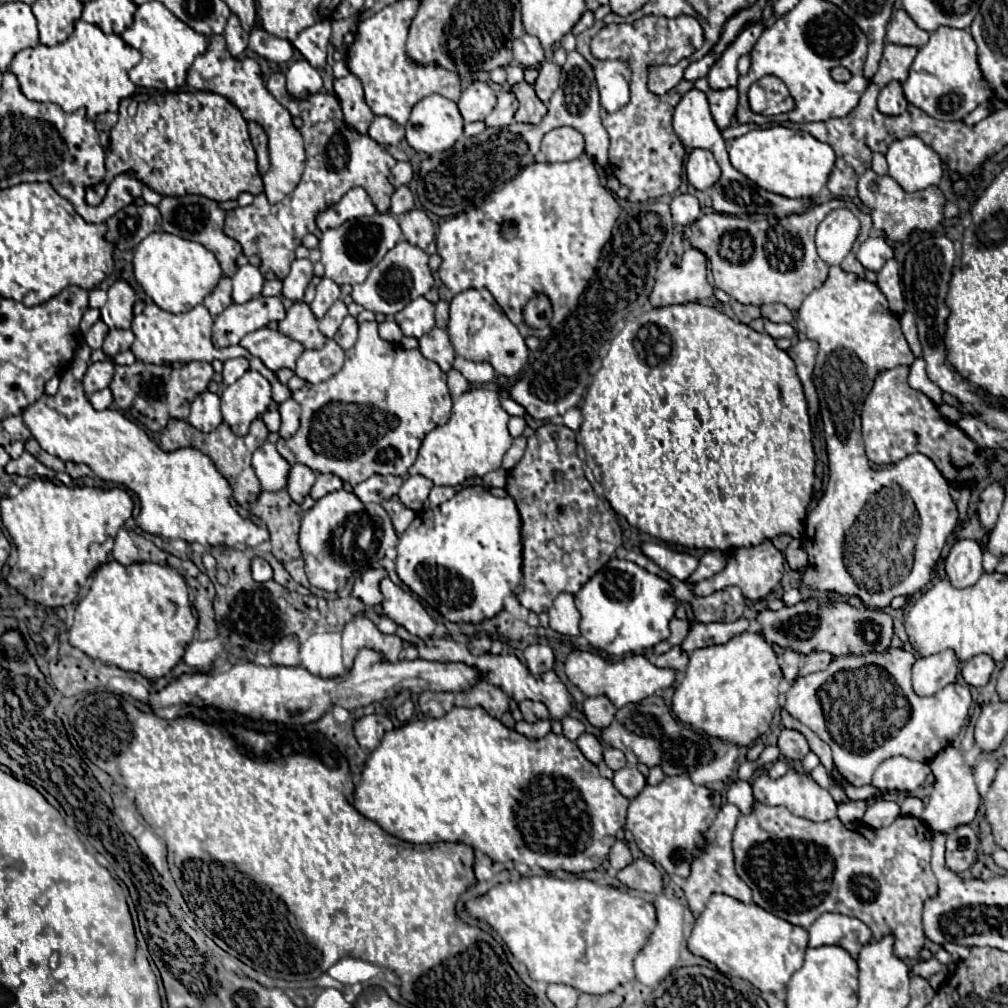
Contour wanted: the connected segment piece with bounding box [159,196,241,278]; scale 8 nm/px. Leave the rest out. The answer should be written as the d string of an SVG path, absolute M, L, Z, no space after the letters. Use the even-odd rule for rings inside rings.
M181 196L181 198L163 198L159 204L161 216L163 216L163 230L193 242L203 244L209 252L213 252L221 264L223 276L233 276L237 272L237 256L241 254L241 244L229 236L225 236L223 232L223 220L225 220L225 212L217 206L215 200L209 200L205 196Z

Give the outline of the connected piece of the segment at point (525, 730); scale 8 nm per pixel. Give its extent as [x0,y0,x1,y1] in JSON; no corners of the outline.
[515,720,551,738]

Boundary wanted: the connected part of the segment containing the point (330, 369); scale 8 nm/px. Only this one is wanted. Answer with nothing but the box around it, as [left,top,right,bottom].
[297,340,345,384]

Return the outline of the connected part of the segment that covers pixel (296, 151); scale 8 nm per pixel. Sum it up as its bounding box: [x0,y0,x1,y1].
[187,36,305,204]

